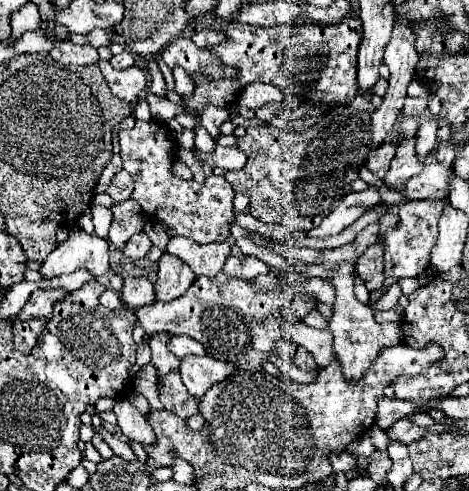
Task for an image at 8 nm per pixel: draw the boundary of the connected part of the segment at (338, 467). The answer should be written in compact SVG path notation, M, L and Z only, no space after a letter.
M346 450L344 452L332 452L328 456L328 460L330 460L330 466L332 466L332 474L350 472L350 470L356 468L356 456L348 454Z

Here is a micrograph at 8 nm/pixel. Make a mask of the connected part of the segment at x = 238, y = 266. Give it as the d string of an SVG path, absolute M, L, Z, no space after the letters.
M228 256L226 264L224 264L224 274L234 276L234 278L256 278L260 274L267 274L269 266L264 264L262 260L258 260L256 256Z

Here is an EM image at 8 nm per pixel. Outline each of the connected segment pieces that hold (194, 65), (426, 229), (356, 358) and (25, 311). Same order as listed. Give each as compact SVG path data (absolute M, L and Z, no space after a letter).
M180 36L178 40L170 42L162 50L162 60L174 68L182 66L190 76L194 72L208 74L210 78L234 78L236 70L230 66L224 66L212 52L198 48L188 36Z
M412 200L406 204L386 204L388 212L380 218L380 244L384 246L384 274L396 278L416 278L430 264L430 250L438 240L438 218L444 200Z
M298 260L288 261L291 270L302 272L308 277L318 277L322 280L328 280L334 290L336 290L336 302L334 302L334 316L330 318L330 332L334 334L334 350L336 350L336 358L340 360L344 378L350 382L360 380L366 370L374 364L374 360L378 358L378 354L388 348L388 346L396 346L400 344L402 338L402 328L400 322L384 322L378 324L374 320L374 312L368 304L362 304L356 296L354 296L354 276L356 276L356 268L354 266L336 266L334 270L325 270L322 265L306 264Z
M54 288L54 290L34 290L24 304L20 312L20 320L28 318L52 318L54 304L60 302L68 294L66 288Z

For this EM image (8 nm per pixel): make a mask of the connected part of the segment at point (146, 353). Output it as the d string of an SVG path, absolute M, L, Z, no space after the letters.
M144 334L142 344L138 346L138 356L136 356L136 368L138 370L150 362L150 346L148 346L148 340L150 340L150 334Z

